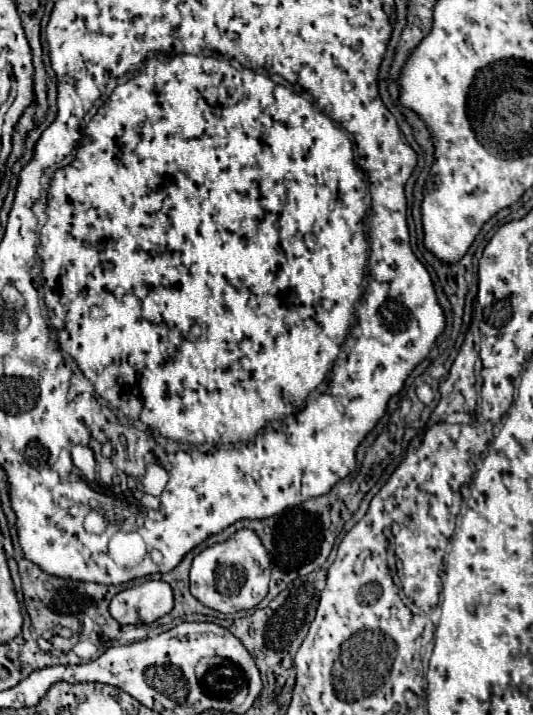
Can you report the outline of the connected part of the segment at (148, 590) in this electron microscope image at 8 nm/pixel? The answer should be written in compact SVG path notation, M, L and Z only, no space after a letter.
M147 580L119 592L109 606L119 624L151 624L173 610L173 590L163 580Z

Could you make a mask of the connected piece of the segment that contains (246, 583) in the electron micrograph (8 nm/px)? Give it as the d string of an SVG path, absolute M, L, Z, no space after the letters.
M243 528L229 540L205 548L191 566L191 594L217 612L237 612L257 606L269 588L271 560L255 530Z

